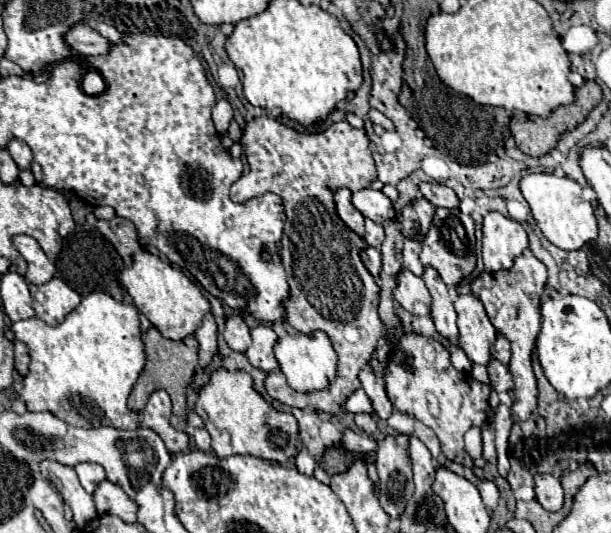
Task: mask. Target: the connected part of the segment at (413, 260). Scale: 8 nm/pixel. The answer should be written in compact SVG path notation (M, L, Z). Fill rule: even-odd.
M406 239L404 249L402 249L402 265L410 269L414 275L422 275L422 269L424 269L418 259L418 253L420 253L420 241Z

